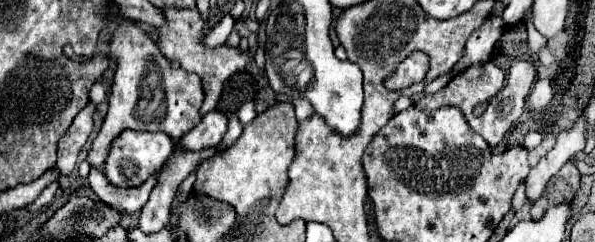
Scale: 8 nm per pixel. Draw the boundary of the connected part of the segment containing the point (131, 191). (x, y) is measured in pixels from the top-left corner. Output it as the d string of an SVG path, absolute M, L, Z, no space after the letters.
M171 156L165 160L165 164L157 170L157 174L153 174L147 182L143 182L143 186L137 186L137 188L117 188L113 186L103 172L99 172L97 168L91 168L91 174L89 174L89 184L93 188L93 192L103 200L107 202L109 206L125 212L125 214L133 214L133 212L139 212L143 208L143 204L147 202L151 190L155 188L155 182L159 180L159 174L167 168L167 162L171 160Z

